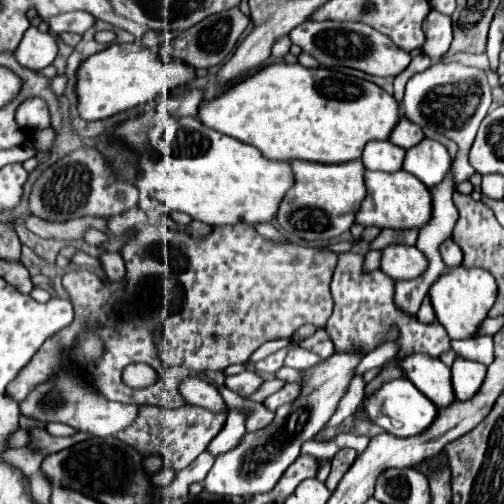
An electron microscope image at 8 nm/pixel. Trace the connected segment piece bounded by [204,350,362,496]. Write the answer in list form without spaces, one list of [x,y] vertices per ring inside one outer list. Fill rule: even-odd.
[[[356,350],[356,352],[334,352],[330,358],[318,362],[308,370],[294,370],[282,366],[276,372],[276,378],[306,378],[302,380],[300,396],[294,402],[284,404],[276,410],[276,420],[272,426],[254,434],[248,432],[238,448],[234,448],[224,456],[218,456],[204,480],[204,488],[212,494],[222,494],[222,496],[260,494],[272,490],[280,480],[280,476],[284,474],[284,470],[300,454],[300,444],[314,438],[332,418],[340,398],[346,394],[350,380],[354,378],[354,370],[360,364],[360,360],[362,360],[362,350]]]

